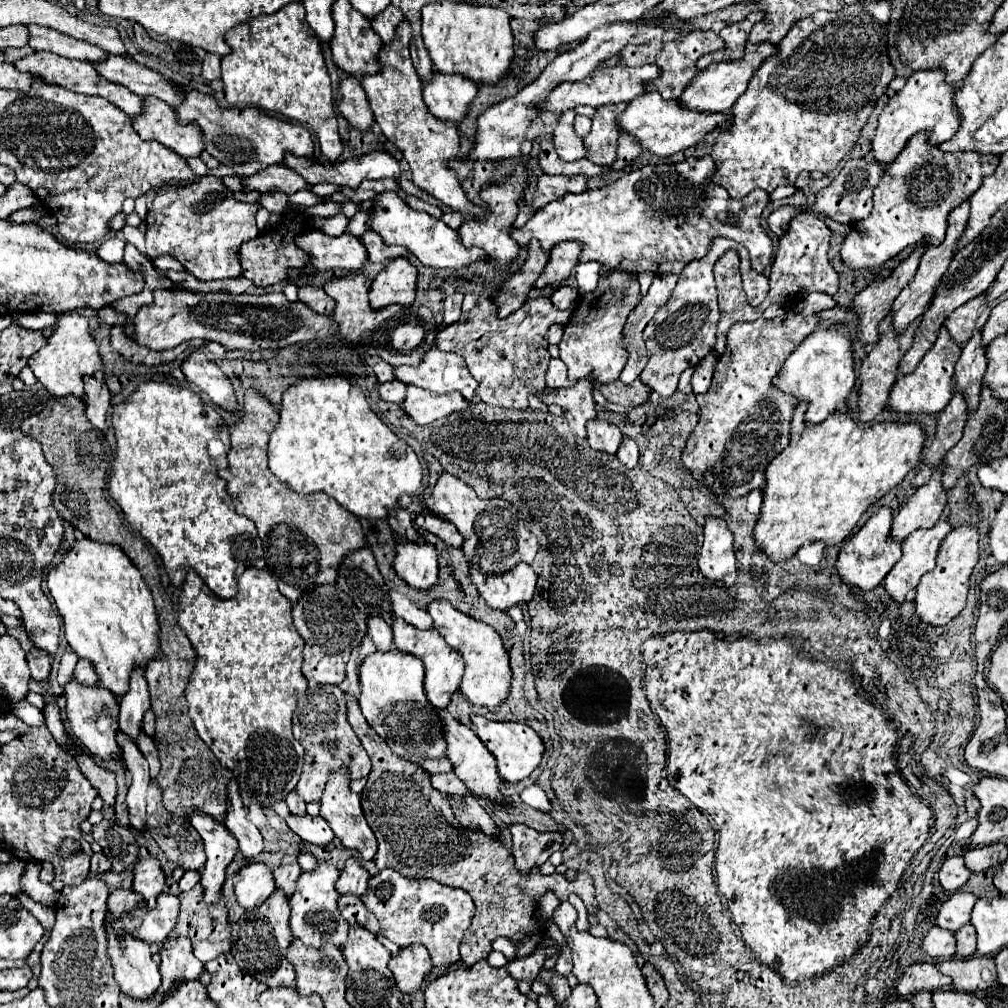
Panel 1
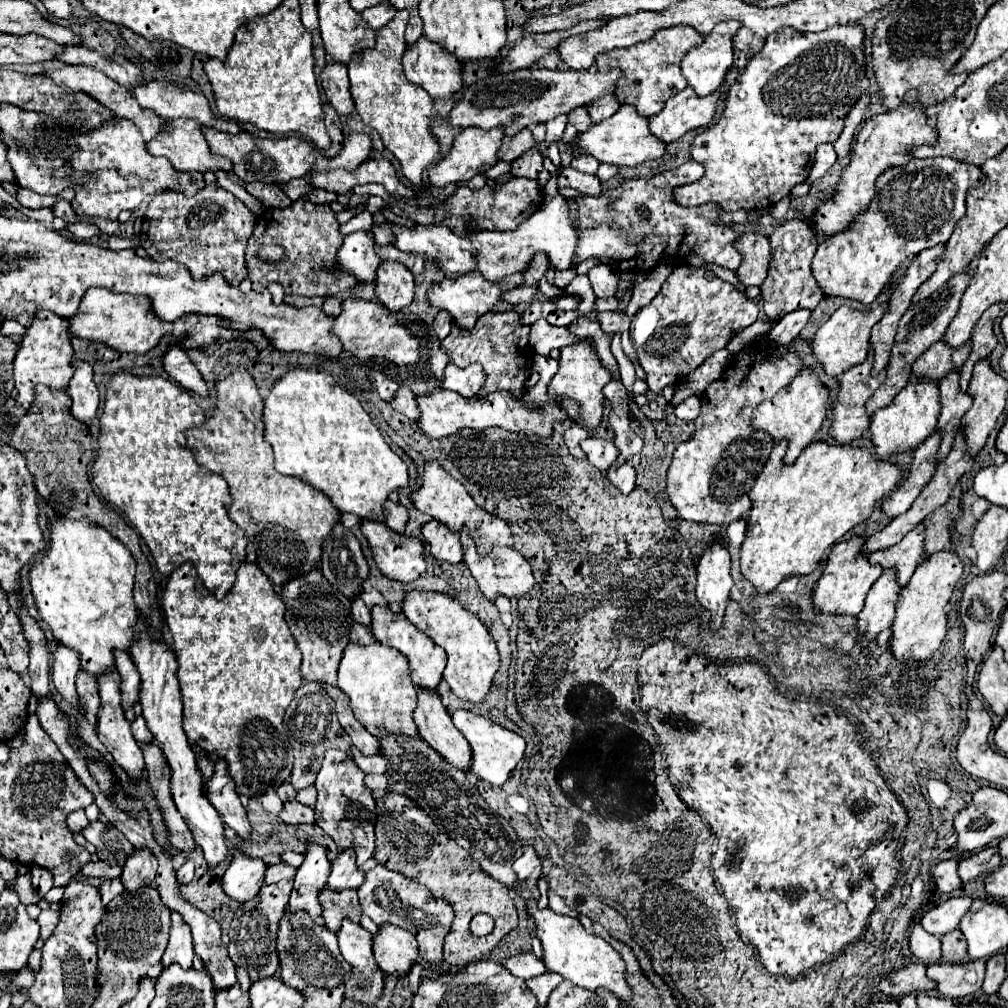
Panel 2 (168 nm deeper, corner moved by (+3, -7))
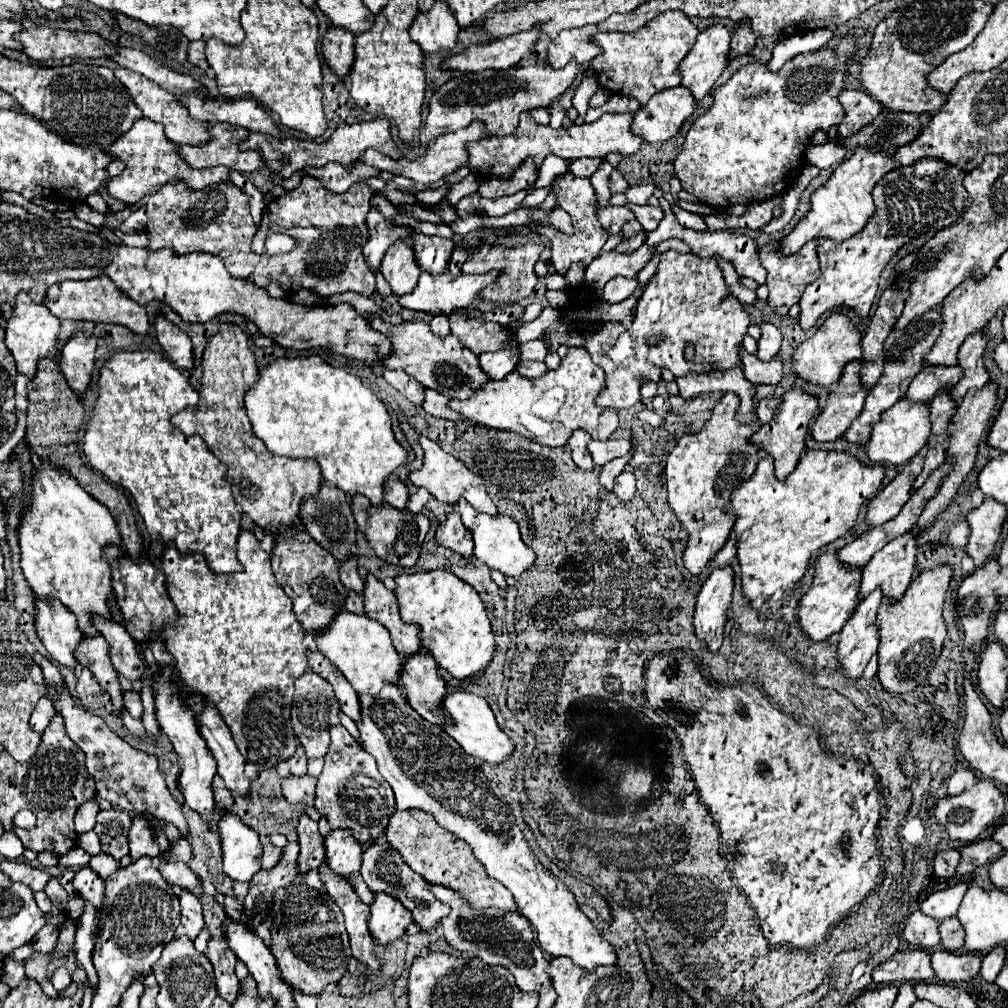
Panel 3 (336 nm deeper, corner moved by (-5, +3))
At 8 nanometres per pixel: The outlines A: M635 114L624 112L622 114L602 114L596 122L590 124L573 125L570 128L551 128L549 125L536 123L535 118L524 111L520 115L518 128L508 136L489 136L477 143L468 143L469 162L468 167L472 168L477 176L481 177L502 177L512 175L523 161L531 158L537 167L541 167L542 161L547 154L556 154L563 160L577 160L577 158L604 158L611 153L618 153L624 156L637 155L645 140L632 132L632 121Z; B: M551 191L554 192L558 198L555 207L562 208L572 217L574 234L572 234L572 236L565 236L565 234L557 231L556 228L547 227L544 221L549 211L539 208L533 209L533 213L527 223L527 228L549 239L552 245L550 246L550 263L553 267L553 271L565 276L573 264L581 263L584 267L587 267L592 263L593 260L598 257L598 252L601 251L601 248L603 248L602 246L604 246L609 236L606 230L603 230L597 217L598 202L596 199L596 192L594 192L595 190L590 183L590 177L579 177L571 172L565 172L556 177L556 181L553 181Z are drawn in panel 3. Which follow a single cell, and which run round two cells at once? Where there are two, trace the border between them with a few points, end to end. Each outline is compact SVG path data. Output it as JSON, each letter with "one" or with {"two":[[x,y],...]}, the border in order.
{"A":"one","B":"one"}

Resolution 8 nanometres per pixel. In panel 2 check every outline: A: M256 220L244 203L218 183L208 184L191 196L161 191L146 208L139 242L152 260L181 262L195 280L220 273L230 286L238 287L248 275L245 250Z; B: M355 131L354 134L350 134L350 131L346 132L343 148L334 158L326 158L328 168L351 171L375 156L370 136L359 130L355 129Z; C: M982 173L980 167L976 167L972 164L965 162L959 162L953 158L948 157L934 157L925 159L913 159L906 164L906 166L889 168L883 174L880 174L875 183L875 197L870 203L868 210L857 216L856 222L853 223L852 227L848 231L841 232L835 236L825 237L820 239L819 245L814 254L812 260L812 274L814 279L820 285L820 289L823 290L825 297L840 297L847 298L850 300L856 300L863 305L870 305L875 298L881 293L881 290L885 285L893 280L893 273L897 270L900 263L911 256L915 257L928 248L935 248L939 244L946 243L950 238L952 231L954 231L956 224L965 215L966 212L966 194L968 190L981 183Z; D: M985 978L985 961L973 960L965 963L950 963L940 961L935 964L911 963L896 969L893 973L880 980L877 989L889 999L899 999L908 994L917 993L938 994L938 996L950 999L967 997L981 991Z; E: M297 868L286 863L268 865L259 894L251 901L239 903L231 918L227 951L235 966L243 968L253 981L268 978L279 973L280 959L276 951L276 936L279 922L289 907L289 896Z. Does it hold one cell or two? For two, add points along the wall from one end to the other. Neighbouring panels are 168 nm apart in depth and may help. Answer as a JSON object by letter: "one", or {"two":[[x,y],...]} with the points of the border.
{"A":"one","B":"one","C":"one","D":{"two":[[927,965],[925,973],[936,984],[936,993]]},"E":{"two":[[292,879],[283,878],[274,883],[265,884]]}}

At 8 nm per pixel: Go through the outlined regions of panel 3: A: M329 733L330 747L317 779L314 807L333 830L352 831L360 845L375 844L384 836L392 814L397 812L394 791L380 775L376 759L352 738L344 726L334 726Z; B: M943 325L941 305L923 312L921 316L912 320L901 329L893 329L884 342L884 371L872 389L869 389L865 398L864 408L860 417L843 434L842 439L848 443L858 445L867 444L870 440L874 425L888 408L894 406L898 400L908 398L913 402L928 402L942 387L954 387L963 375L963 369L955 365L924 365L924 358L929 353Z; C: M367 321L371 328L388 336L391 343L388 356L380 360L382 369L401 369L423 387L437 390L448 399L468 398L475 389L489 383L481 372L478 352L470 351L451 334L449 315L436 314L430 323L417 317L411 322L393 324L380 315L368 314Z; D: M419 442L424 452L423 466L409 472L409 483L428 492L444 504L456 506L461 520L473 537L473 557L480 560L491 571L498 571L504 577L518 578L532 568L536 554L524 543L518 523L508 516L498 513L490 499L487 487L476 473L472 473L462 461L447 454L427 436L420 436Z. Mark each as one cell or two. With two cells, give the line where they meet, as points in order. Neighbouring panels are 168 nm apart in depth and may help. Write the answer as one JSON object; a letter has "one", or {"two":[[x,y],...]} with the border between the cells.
{"A":"one","B":{"two":[[925,365],[909,382],[904,392],[905,396]]},"C":{"two":[[429,323],[429,327],[437,335],[443,337],[450,334]]},"D":{"two":[[455,505],[461,498],[464,498],[478,511],[490,515],[497,513]]}}

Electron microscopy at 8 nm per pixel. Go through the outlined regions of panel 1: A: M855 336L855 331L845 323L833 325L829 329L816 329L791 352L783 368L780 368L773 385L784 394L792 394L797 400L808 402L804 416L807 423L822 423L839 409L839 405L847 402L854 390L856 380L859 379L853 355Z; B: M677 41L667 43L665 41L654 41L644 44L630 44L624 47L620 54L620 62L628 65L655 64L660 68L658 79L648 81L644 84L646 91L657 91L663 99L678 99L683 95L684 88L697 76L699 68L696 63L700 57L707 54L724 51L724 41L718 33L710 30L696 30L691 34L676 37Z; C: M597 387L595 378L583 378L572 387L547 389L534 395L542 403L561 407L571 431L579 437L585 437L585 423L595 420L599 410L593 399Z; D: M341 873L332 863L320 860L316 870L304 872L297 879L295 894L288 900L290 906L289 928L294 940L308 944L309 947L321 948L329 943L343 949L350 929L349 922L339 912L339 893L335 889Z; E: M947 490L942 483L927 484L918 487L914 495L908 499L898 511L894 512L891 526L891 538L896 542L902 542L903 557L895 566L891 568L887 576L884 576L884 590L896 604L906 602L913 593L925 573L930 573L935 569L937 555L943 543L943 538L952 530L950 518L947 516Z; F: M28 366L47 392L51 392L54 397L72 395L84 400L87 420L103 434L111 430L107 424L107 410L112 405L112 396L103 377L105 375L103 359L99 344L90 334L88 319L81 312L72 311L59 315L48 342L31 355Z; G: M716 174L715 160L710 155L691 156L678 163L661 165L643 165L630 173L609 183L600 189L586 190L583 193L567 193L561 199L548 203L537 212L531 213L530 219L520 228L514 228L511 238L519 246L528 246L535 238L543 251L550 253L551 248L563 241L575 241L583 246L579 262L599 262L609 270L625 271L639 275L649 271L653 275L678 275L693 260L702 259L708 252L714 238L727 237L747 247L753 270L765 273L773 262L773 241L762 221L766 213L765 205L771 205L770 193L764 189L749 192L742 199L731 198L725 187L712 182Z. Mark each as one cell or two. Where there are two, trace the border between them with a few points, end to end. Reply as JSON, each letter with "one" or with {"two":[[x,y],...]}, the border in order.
{"A":"one","B":"one","C":"one","D":"one","E":{"two":[[946,515],[944,514],[930,527],[916,529],[903,541]]},"F":{"two":[[102,376],[88,375],[83,379],[84,399]]},"G":"one"}

